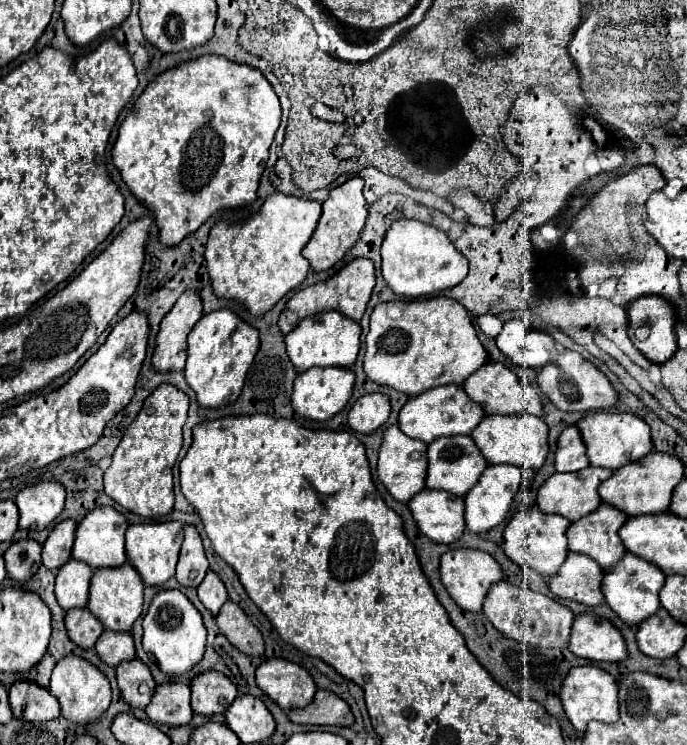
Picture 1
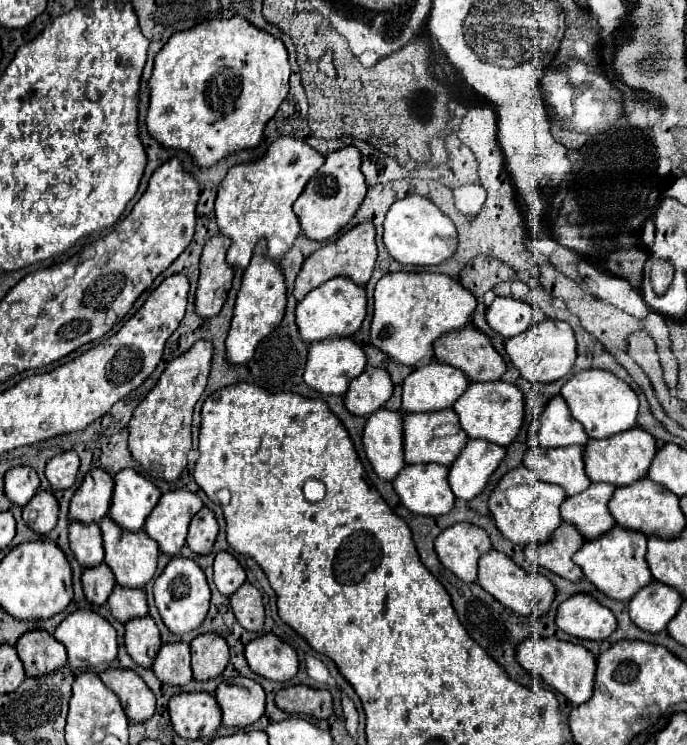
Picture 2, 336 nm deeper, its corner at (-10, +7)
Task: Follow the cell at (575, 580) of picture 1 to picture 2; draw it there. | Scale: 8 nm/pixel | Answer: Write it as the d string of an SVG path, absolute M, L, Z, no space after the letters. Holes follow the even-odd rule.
M561 523L559 529L549 537L547 543L541 543L537 547L539 553L539 565L547 567L549 571L557 573L563 579L569 581L579 581L583 577L581 569L573 563L573 555L575 551L579 551L579 547L583 547L585 539L579 535L579 531L575 531L575 527L571 523Z

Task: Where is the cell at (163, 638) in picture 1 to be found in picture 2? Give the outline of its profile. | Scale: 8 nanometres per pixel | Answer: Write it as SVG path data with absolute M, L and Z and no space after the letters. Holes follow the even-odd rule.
M185 557L171 559L167 563L167 567L163 569L163 573L155 581L155 605L161 613L163 623L175 635L189 633L203 623L203 619L207 615L209 599L211 599L211 593L209 593L205 573L193 559L185 559Z

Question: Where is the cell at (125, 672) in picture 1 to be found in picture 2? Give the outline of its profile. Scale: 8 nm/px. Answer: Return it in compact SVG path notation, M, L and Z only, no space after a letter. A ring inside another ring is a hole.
M135 617L125 623L125 647L135 663L143 667L151 667L155 661L155 653L161 647L161 637L155 621L145 617Z

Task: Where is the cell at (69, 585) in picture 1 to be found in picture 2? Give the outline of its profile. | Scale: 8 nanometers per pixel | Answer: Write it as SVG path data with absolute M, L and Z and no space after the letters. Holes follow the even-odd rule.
M71 521L69 543L81 567L95 567L103 561L103 539L97 523L85 525L79 521Z

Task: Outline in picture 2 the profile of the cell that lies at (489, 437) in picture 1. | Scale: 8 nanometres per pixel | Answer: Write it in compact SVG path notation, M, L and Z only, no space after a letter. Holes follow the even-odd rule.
M479 381L479 383L469 383L465 393L453 403L453 411L459 415L463 431L471 439L485 439L491 443L499 443L501 447L507 447L519 433L523 415L525 415L525 401L521 391L505 381ZM491 395L495 400L491 401Z

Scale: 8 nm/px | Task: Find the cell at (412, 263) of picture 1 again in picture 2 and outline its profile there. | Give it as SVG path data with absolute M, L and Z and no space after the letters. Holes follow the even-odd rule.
M409 195L397 201L385 217L383 241L393 259L403 265L439 265L447 261L457 249L457 229L441 209L421 195Z

